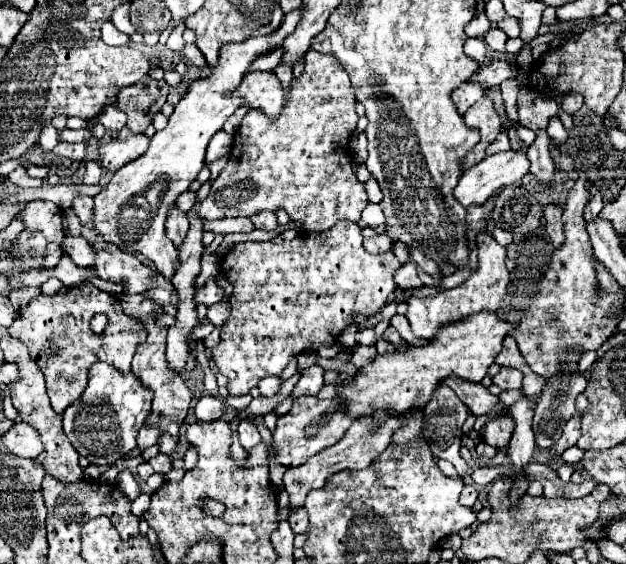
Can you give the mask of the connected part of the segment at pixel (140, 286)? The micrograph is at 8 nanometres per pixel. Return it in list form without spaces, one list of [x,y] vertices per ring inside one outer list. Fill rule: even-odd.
[[[82,227],[82,237],[94,247],[98,259],[94,263],[94,269],[98,273],[100,279],[104,281],[112,281],[112,283],[120,283],[124,287],[124,293],[142,293],[144,297],[160,303],[160,305],[174,305],[178,301],[178,295],[176,295],[176,289],[172,287],[172,283],[168,283],[160,273],[156,273],[154,269],[142,265],[134,255],[126,253],[126,251],[120,251],[120,247],[112,245],[112,243],[106,243],[104,239],[100,239],[100,235],[94,233],[92,227]]]

